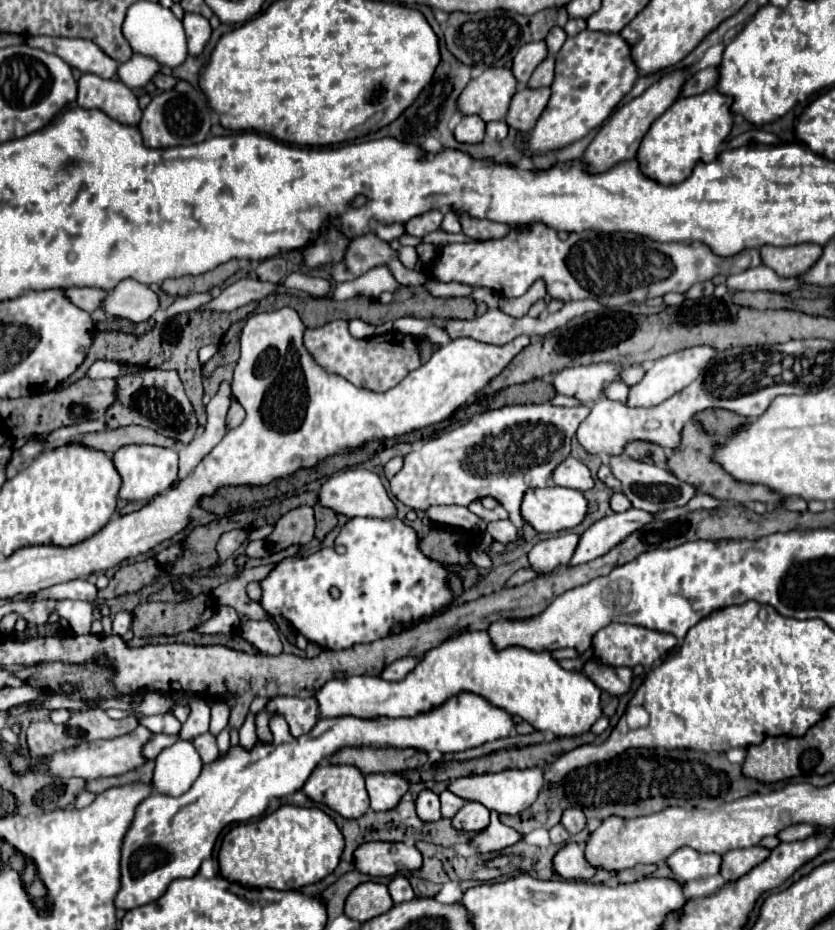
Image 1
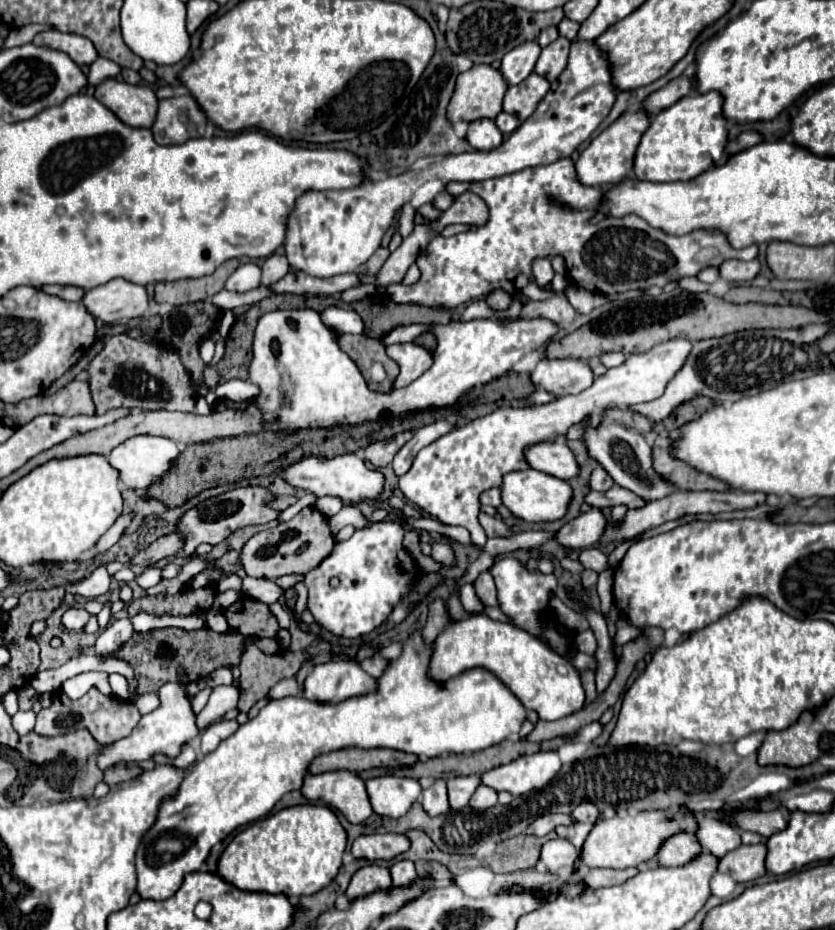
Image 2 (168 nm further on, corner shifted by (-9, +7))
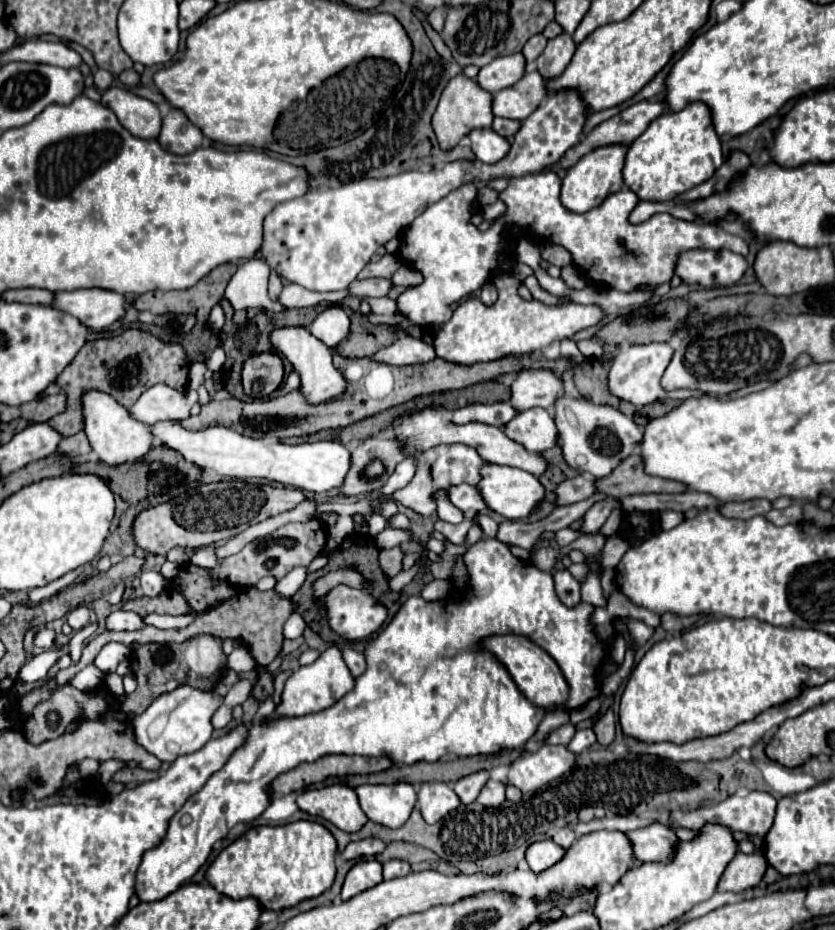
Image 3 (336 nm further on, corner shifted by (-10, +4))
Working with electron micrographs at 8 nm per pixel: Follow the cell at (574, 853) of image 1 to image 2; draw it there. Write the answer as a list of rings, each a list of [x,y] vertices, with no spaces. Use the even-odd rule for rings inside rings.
[[[555,838],[543,844],[541,850],[541,862],[547,866],[549,872],[559,872],[561,868],[575,868],[577,866],[577,850],[575,846],[565,838]]]

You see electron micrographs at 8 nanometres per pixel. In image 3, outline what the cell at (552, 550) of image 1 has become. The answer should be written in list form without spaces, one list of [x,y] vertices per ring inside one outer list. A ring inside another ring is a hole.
[[[602,499],[602,501],[596,501],[584,515],[584,523],[582,523],[582,531],[584,533],[598,533],[600,527],[604,525],[604,521],[608,519],[608,515],[614,511],[614,509],[620,509],[620,499]]]

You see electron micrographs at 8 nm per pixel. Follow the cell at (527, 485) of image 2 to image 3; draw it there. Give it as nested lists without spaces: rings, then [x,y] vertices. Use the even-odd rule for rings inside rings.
[[[486,463],[482,467],[482,481],[478,481],[476,489],[482,495],[486,507],[504,515],[506,519],[528,517],[532,513],[532,509],[538,505],[538,501],[544,499],[544,487],[540,485],[540,481],[534,475],[530,475],[522,469],[514,469],[514,467],[506,467],[506,465],[494,465],[494,463]]]

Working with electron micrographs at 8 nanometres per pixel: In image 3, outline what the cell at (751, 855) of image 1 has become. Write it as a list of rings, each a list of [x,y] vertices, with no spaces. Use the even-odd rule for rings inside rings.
[[[754,851],[752,855],[736,853],[736,857],[730,861],[726,871],[720,877],[718,891],[732,891],[732,893],[742,893],[746,889],[756,887],[764,873],[766,873],[766,859],[760,851]]]

